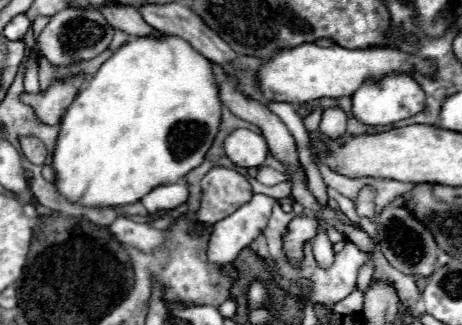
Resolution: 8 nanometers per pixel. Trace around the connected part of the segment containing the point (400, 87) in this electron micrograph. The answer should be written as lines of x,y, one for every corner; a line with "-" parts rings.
388,76
380,84
362,84
352,96
352,114
368,126
388,126
424,110
424,92
412,76

